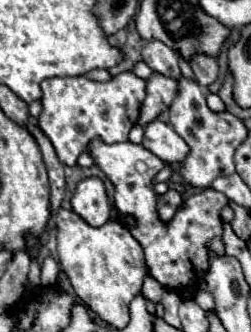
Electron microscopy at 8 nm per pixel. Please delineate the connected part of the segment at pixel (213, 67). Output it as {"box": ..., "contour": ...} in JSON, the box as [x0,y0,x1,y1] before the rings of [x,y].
{"box":[191,55,219,87],"contour":[[[197,55],[191,59],[191,69],[199,81],[201,87],[209,87],[211,83],[217,81],[217,75],[219,75],[219,65],[215,59],[207,57],[207,55]]]}

